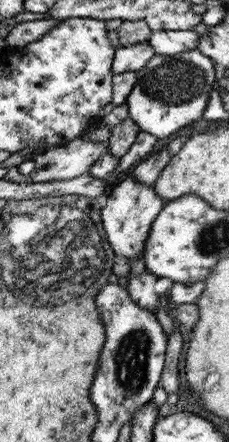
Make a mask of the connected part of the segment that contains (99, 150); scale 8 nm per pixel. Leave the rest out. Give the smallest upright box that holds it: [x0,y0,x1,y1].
[29,138,110,182]

